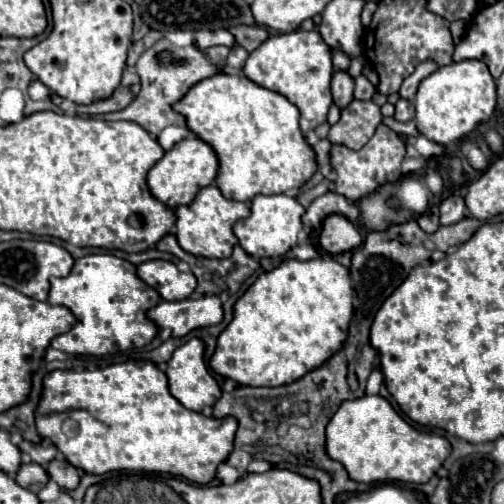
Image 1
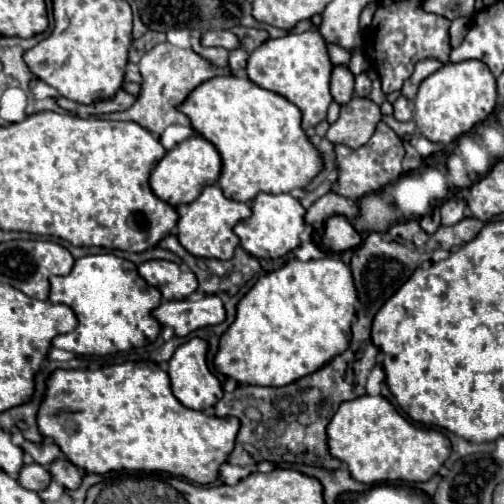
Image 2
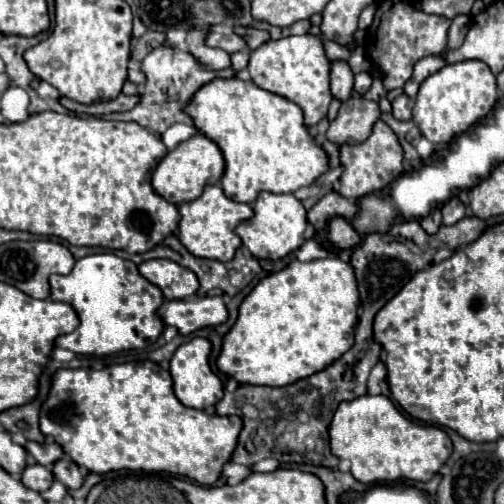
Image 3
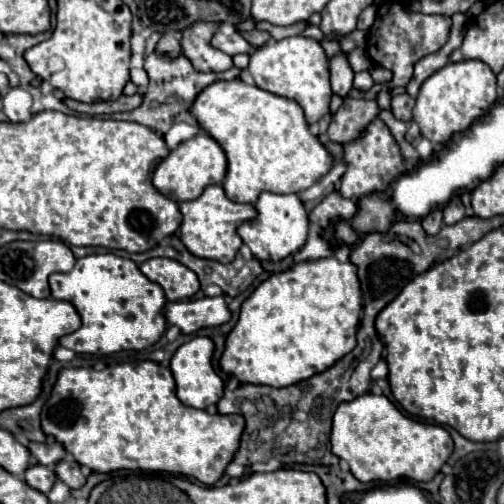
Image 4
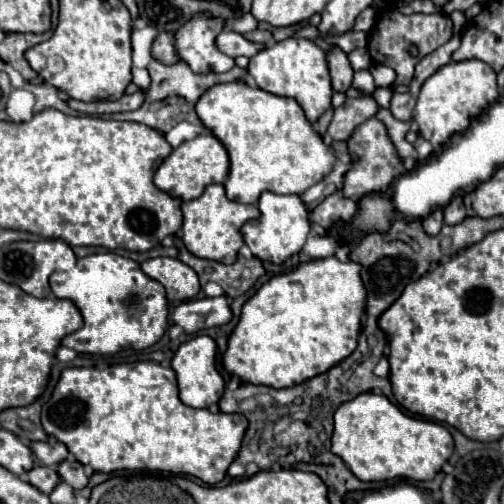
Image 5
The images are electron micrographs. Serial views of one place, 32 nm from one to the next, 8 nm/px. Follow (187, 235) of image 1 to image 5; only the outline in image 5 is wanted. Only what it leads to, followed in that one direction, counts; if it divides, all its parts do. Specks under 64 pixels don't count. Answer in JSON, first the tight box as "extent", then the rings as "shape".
{"extent":[182,184,260,264],"shape":[[[210,184],[204,194],[196,200],[182,202],[184,212],[184,226],[182,226],[182,240],[186,248],[206,260],[216,260],[222,264],[234,264],[238,258],[238,250],[244,246],[244,238],[240,228],[248,222],[260,216],[260,210],[252,204],[240,204],[226,198],[222,184]]]}

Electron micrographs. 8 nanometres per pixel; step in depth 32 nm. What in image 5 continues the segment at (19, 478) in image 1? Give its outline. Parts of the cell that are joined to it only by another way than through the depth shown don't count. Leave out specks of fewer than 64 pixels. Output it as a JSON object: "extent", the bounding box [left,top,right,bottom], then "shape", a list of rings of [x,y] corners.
{"extent":[28,466,60,494],"shape":[[[36,466],[28,472],[28,482],[32,486],[36,486],[38,490],[42,490],[44,494],[50,494],[56,488],[56,484],[60,482],[60,476],[58,476],[56,468],[52,468],[52,466]]]}

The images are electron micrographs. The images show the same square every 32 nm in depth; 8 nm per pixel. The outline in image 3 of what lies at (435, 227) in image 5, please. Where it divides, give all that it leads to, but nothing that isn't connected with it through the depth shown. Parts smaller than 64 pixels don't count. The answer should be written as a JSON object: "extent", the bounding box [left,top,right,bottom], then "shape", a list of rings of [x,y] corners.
{"extent":[420,208,442,234],"shape":[[[438,208],[432,210],[426,218],[420,220],[420,224],[422,224],[422,228],[424,228],[428,234],[436,234],[438,228],[442,226],[442,214],[440,214],[440,210],[438,210]]]}

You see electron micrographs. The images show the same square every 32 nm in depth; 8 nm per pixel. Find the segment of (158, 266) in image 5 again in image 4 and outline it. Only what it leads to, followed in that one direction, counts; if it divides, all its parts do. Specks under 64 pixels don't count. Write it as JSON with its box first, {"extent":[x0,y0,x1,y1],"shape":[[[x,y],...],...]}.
{"extent":[140,258,200,302],"shape":[[[172,258],[146,260],[144,264],[140,264],[140,270],[144,276],[148,276],[152,282],[158,282],[164,288],[168,302],[186,300],[200,290],[196,274],[188,266]]]}

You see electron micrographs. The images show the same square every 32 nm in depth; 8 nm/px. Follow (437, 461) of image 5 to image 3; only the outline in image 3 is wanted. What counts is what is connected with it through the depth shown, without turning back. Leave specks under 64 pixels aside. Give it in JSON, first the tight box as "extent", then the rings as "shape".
{"extent":[330,394,452,484],"shape":[[[364,394],[350,402],[342,402],[338,406],[338,410],[334,412],[334,418],[330,424],[330,450],[334,456],[338,456],[342,460],[350,460],[352,476],[364,484],[392,482],[398,478],[406,478],[406,480],[414,480],[414,482],[428,482],[452,454],[452,440],[438,426],[412,422],[410,418],[400,414],[398,408],[386,396]]]}

